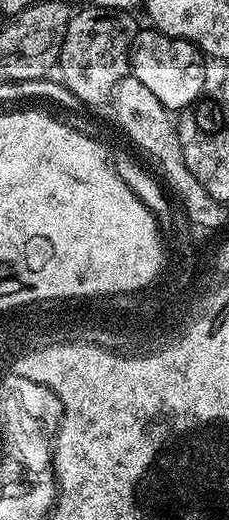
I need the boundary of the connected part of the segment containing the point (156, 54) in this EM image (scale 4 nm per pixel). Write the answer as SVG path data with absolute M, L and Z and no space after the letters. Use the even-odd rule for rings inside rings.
M154 28L140 29L131 44L130 73L141 80L141 84L145 84L145 88L149 88L149 92L153 92L153 96L157 96L157 100L161 100L161 104L172 112L186 111L191 108L186 106L198 100L207 82L207 70L203 62L204 55L191 42L170 38Z

